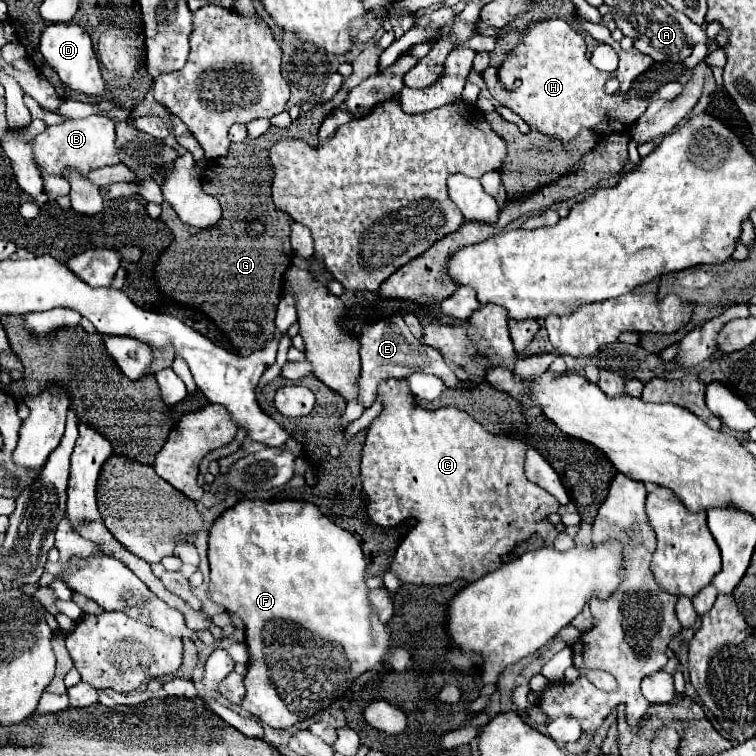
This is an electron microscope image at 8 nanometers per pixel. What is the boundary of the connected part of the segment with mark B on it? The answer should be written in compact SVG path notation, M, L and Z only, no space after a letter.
M61 115L61 123L49 125L43 133L39 133L31 141L33 159L41 173L51 175L63 175L63 171L73 169L83 175L107 167L107 165L119 165L119 151L115 149L115 125L105 115L89 115L85 119L71 119Z

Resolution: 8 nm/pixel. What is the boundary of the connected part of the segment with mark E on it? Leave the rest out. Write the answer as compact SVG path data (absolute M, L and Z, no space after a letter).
M395 315L391 319L381 319L375 325L367 325L359 337L361 343L361 375L359 375L359 394L361 398L372 402L361 402L365 409L368 409L377 397L377 387L381 381L385 379L403 379L411 373L433 373L441 379L445 379L445 383L451 389L461 389L461 381L455 377L455 373L447 367L447 363L443 361L441 353L429 345L423 347L423 343L411 335L409 327L405 325L403 317Z

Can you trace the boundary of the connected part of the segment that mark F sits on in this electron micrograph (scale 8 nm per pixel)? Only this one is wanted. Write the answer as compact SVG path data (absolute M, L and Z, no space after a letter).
M241 501L235 507L227 509L211 527L209 533L209 565L211 565L211 583L209 583L209 599L215 601L217 605L223 605L227 611L235 611L241 615L245 623L245 641L249 649L249 669L245 675L245 687L247 695L245 701L241 701L241 707L261 719L265 725L273 729L289 729L295 723L313 717L315 713L331 707L333 701L337 701L353 683L359 675L365 671L371 671L375 665L383 663L385 653L391 647L391 629L379 621L379 615L373 611L373 605L369 601L369 587L367 587L367 561L361 551L359 541L339 525L331 523L313 503L305 501Z

